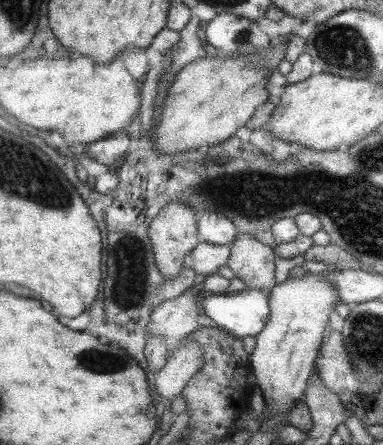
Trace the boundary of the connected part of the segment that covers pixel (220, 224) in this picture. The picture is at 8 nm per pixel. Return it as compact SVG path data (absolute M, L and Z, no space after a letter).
M200 212L198 231L203 242L229 245L238 235L238 229L229 218L214 212Z

